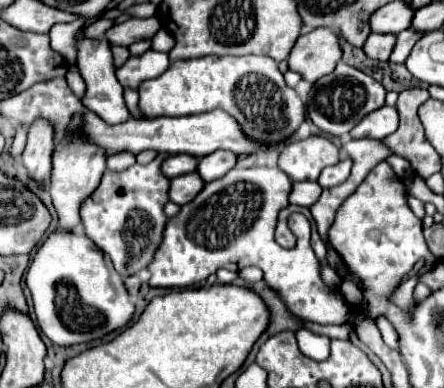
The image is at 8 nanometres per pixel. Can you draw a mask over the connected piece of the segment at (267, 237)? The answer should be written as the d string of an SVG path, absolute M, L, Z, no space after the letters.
M239 162L230 170L224 178L214 180L204 186L204 190L188 204L182 206L182 210L168 220L164 230L164 242L156 250L154 262L148 266L152 278L150 286L154 288L186 288L192 284L198 284L206 280L208 276L216 274L216 270L226 268L232 272L238 272L246 266L258 266L264 272L264 280L270 288L274 288L282 300L286 302L288 310L308 322L316 324L346 324L350 318L350 304L344 300L344 296L336 288L328 288L322 278L322 262L316 258L312 246L310 246L311 224L303 214L292 214L288 220L288 226L296 237L296 246L286 250L276 244L274 240L274 228L278 222L278 214L282 208L288 206L288 194L292 190L292 182L278 165L254 166L245 168L243 162Z

